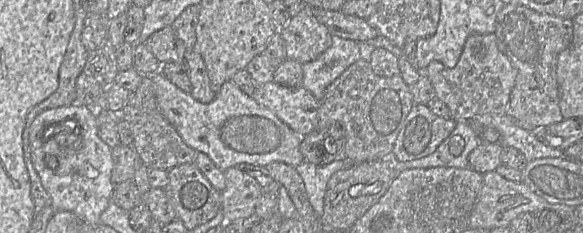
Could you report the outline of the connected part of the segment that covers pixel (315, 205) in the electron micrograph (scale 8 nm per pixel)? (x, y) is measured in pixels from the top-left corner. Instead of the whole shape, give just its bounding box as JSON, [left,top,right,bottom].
[296,160,359,217]

